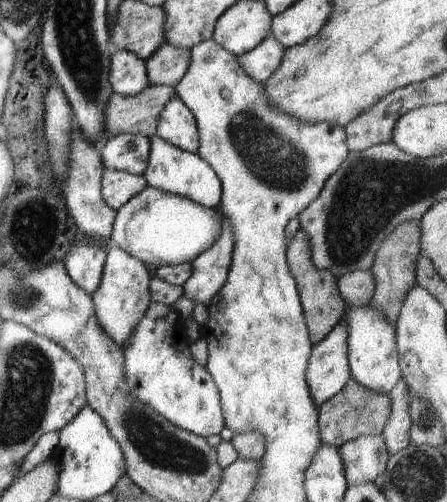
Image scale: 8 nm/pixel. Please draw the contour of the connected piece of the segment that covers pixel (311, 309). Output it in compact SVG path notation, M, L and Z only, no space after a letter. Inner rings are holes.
M299 229L296 235L290 239L285 255L288 270L296 283L310 342L316 344L326 338L326 335L336 325L339 325L342 317L346 315L346 305L337 285L338 279L329 270L322 270L314 266L308 236L304 230Z

